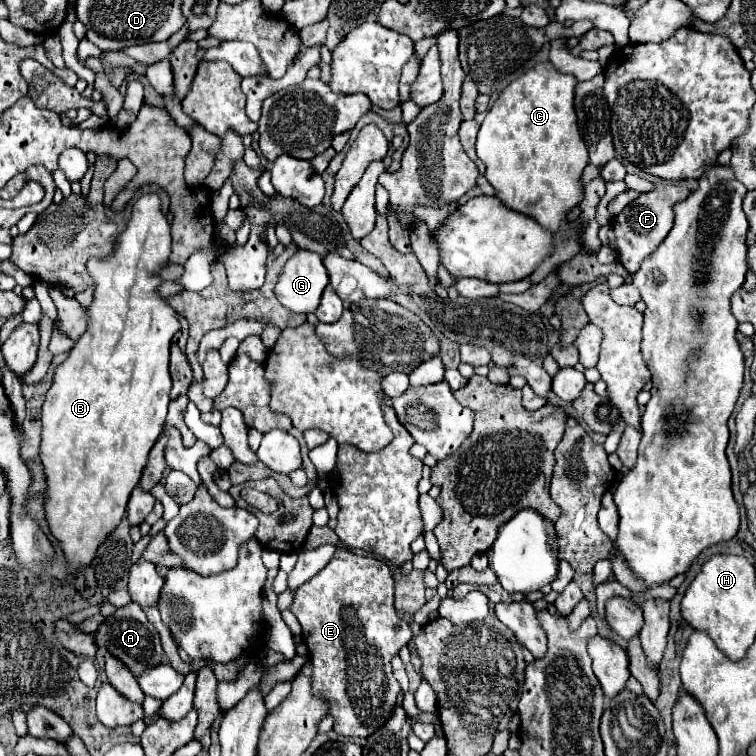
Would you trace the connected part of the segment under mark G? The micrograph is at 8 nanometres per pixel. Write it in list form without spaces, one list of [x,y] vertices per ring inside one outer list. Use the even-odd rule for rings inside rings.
[[[298,250],[284,266],[276,284],[276,298],[292,312],[310,314],[318,308],[328,274],[322,258],[308,250]]]

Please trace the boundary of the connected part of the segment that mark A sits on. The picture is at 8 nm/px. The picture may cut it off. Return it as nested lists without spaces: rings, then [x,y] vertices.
[[[130,602],[128,606],[118,608],[116,614],[108,616],[104,624],[98,628],[98,632],[94,634],[94,638],[96,638],[98,648],[106,648],[110,654],[120,658],[130,668],[130,672],[134,672],[134,676],[140,676],[144,670],[158,666],[164,656],[156,628],[148,622],[144,610],[136,602]]]

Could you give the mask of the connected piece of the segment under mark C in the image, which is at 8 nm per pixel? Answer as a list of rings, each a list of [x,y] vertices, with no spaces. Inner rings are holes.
[[[540,62],[500,92],[484,118],[476,140],[476,154],[486,166],[486,180],[492,184],[496,198],[510,210],[534,218],[552,234],[566,222],[566,214],[584,198],[582,172],[588,166],[588,148],[576,124],[574,86],[574,76],[558,72],[552,62]]]

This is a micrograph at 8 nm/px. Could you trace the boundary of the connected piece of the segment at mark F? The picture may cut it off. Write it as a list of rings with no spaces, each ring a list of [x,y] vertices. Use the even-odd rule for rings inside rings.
[[[662,182],[656,186],[656,190],[644,192],[640,198],[636,198],[632,204],[628,204],[618,216],[612,218],[612,230],[614,230],[616,246],[618,246],[618,262],[626,270],[636,272],[640,268],[642,260],[658,248],[658,244],[666,238],[666,234],[672,228],[672,222],[674,222],[672,206],[676,202],[684,200],[688,194],[690,194],[690,190],[684,186]]]

